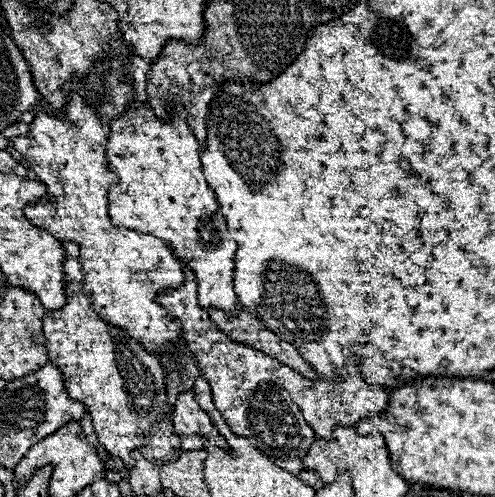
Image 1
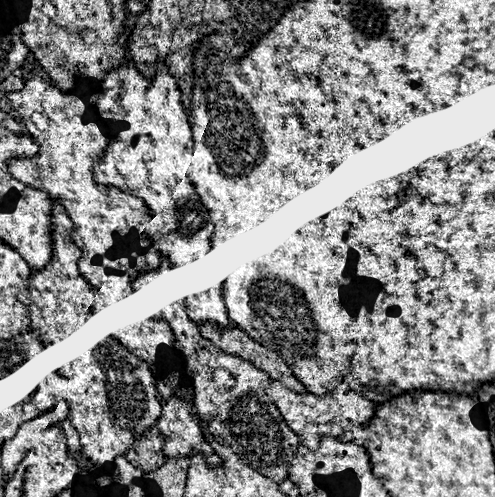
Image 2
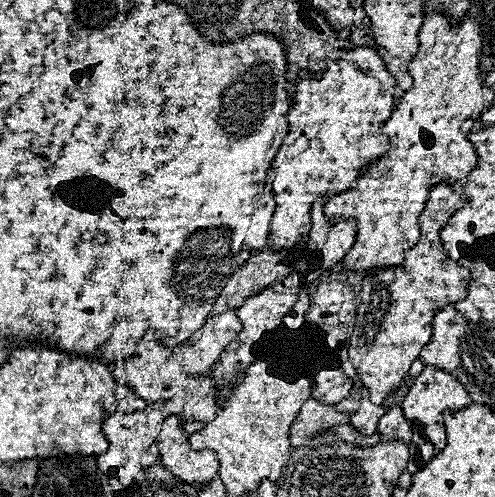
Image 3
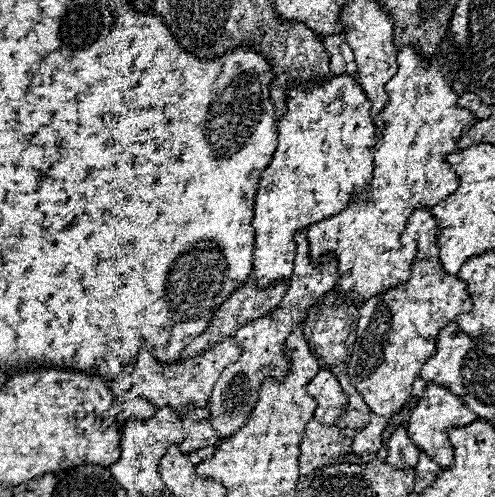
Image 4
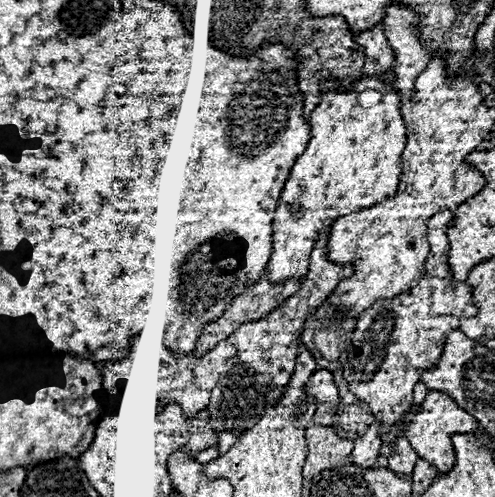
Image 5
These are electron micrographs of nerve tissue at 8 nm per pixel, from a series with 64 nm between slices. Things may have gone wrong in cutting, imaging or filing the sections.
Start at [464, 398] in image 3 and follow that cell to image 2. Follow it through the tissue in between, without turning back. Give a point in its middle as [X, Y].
[46, 469]

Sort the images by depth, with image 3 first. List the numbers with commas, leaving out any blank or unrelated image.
3, 4, 5, 1, 2

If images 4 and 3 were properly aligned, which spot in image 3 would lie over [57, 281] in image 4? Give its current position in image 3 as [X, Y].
[62, 271]

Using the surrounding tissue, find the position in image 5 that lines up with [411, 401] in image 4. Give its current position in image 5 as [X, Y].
[412, 400]

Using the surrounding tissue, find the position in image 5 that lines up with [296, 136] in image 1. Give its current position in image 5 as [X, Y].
[202, 119]

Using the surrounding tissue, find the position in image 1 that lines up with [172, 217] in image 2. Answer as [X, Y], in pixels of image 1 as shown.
[196, 238]

